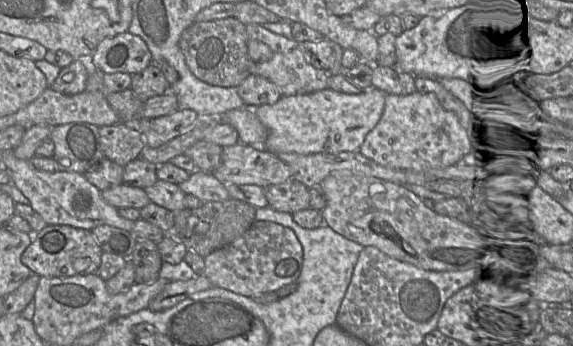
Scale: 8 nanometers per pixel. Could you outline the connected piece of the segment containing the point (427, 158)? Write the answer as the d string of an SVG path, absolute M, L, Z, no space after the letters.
M433 93L387 94L382 116L366 135L360 153L377 164L395 169L424 171L447 167L473 152L470 124L443 108Z

